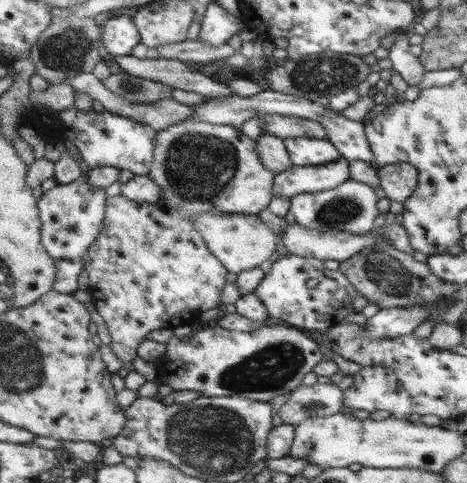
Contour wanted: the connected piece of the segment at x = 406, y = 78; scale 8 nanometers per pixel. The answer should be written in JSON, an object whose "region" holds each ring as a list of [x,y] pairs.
{"region":[[[392,30],[391,34],[396,34],[396,41],[388,50],[388,59],[392,61],[395,73],[408,85],[418,86],[422,81],[425,69],[418,61],[416,55],[410,53],[409,36],[405,31]]]}

